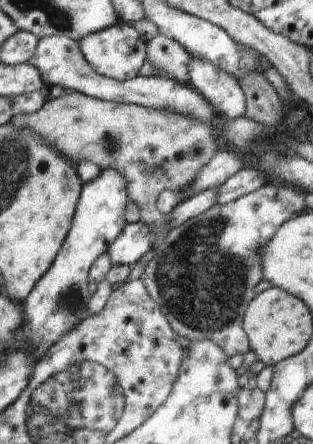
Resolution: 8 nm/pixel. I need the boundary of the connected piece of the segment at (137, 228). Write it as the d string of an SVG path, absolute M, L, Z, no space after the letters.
M141 221L129 223L109 245L112 266L136 264L152 248L152 234Z

